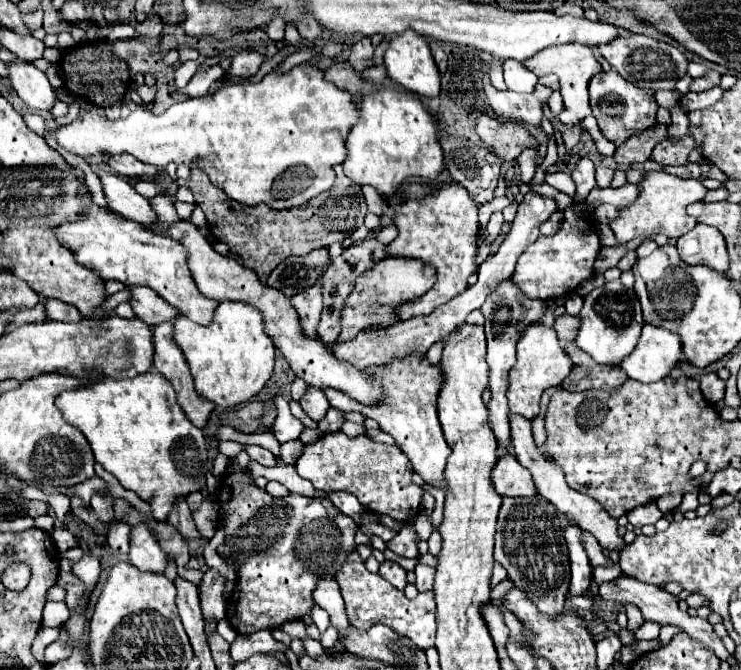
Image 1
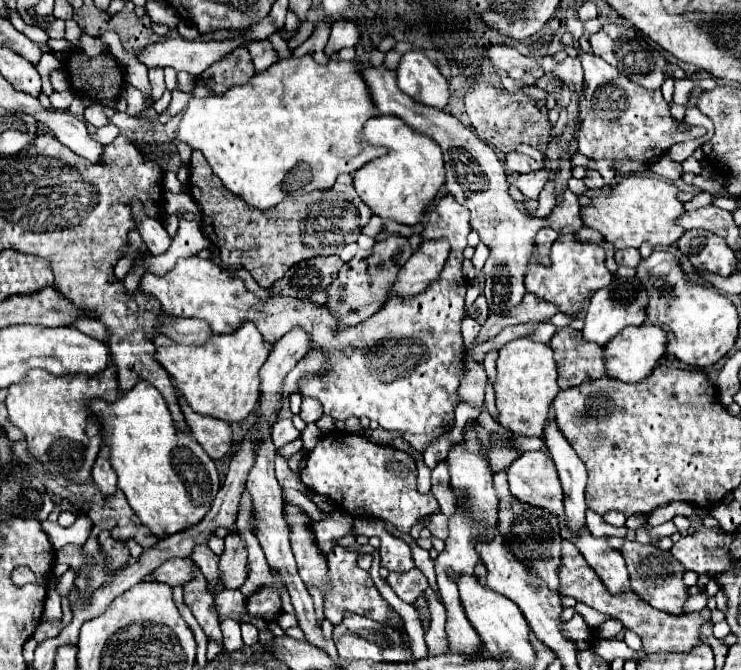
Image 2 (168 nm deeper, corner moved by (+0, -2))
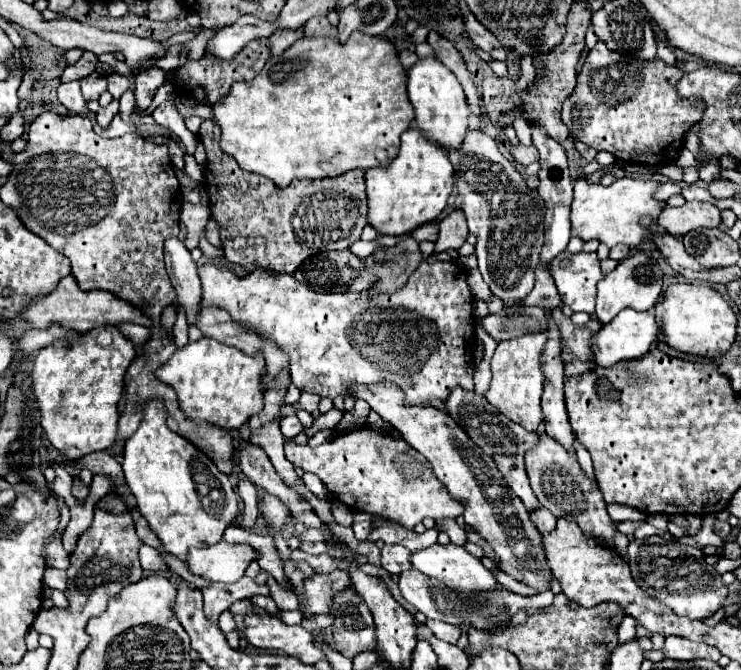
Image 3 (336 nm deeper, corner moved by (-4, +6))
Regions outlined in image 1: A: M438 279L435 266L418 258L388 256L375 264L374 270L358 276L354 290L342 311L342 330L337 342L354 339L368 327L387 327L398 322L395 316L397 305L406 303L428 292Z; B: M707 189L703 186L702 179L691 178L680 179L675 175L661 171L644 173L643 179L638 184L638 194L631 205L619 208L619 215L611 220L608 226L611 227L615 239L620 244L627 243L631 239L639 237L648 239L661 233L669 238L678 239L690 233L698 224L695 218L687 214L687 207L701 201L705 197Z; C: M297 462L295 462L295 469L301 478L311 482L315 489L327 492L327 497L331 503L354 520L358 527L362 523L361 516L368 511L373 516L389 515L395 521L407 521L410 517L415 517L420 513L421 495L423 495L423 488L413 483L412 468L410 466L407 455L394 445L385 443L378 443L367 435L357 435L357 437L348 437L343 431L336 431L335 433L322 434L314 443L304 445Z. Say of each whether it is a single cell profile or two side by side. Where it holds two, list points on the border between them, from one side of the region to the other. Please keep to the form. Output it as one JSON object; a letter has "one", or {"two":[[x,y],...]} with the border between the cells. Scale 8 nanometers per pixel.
{"A":"one","B":"one","C":{"two":[[327,493],[333,490],[349,492],[358,500],[365,511]]}}

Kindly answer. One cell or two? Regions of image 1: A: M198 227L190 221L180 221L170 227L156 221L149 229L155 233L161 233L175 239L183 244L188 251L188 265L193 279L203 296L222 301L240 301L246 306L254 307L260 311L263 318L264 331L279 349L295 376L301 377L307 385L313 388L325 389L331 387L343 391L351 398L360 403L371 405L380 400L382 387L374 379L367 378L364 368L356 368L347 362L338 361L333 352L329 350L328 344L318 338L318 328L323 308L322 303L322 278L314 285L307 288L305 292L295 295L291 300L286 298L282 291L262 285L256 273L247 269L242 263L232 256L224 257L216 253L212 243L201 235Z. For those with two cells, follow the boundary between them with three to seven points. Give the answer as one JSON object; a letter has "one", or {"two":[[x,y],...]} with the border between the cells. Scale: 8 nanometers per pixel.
{"A":{"two":[[290,300],[289,302],[298,317],[302,332],[309,338],[317,338]]}}

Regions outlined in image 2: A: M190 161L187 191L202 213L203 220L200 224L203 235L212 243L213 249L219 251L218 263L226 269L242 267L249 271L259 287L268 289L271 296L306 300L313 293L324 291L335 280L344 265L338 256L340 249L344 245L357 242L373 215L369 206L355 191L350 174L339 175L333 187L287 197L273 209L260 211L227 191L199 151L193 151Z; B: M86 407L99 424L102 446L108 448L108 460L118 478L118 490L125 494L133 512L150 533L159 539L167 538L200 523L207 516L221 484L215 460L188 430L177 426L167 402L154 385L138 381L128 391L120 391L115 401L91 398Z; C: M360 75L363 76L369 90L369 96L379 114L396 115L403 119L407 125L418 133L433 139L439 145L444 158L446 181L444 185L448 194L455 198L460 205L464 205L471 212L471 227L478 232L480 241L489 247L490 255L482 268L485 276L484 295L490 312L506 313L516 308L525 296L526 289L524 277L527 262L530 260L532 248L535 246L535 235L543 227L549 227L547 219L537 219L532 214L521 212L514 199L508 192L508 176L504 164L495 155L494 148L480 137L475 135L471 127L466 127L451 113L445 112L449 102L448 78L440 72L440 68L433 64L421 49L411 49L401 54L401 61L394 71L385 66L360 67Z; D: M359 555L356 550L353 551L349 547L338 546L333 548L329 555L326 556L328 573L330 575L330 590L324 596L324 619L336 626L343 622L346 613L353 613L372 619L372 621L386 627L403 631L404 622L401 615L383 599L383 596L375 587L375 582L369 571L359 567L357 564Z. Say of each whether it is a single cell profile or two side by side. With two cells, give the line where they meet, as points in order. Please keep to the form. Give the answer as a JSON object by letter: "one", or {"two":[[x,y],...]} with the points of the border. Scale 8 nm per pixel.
{"A":{"two":[[337,254],[318,255],[299,260],[278,278],[269,289]]},"B":"one","C":{"two":[[394,70],[396,84],[404,92],[419,102],[443,110]]},"D":"one"}

